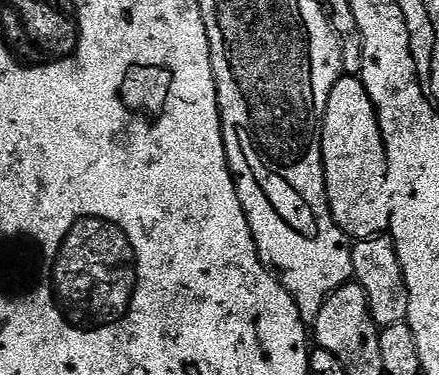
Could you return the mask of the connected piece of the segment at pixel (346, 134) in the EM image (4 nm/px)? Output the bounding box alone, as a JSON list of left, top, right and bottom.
[319,74,389,240]

